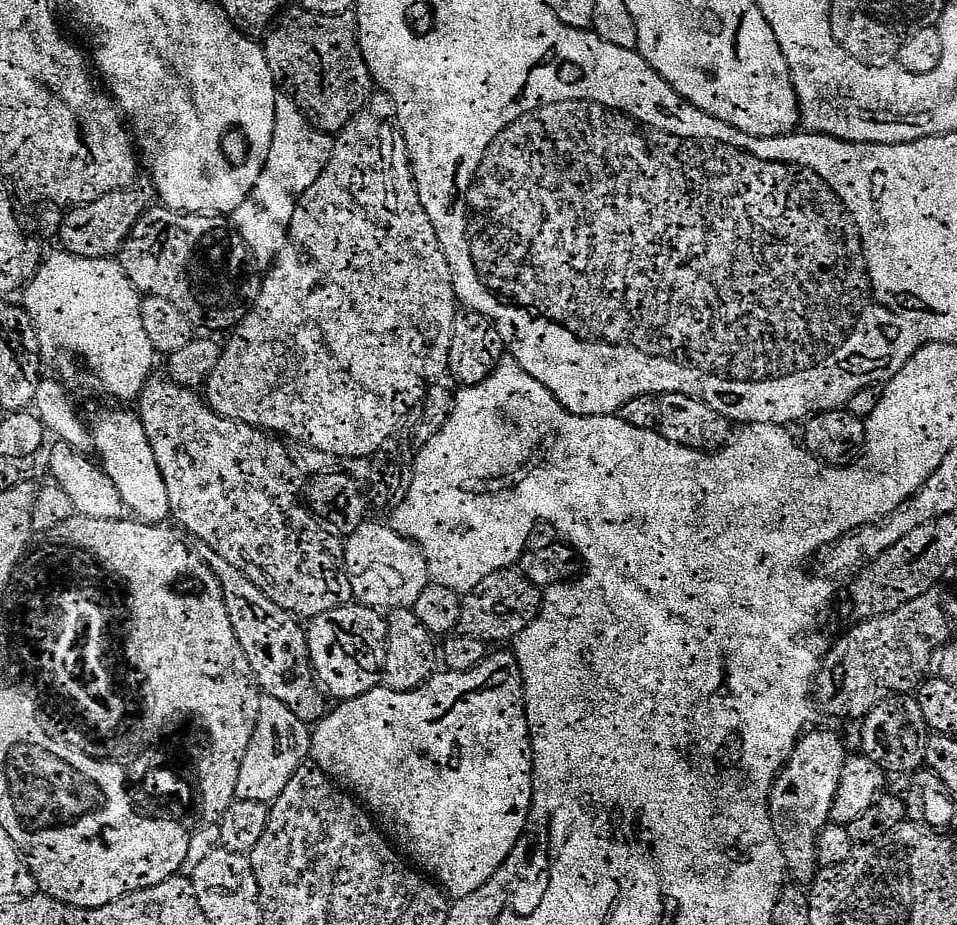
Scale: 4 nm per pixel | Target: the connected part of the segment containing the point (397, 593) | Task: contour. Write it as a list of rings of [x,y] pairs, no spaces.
[[[365,522],[356,532],[347,537],[342,555],[342,567],[346,573],[346,584],[354,597],[355,603],[364,604],[367,608],[391,610],[393,608],[412,608],[418,602],[418,594],[430,583],[427,560],[419,545],[400,536],[391,526],[384,528],[380,524]]]

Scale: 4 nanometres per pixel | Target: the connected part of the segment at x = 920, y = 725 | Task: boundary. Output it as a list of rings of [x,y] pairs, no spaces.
[[[915,695],[891,696],[882,701],[874,710],[870,710],[864,717],[860,728],[860,748],[859,751],[870,762],[874,762],[885,774],[892,772],[908,772],[915,774],[925,767],[927,742],[930,737],[926,718],[922,718],[922,708],[918,706]]]

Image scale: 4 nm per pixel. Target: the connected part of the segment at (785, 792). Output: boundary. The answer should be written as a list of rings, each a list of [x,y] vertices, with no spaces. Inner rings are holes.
[[[805,731],[772,786],[768,809],[774,826],[774,834],[778,838],[780,850],[784,855],[784,867],[790,873],[791,879],[792,876],[796,879],[793,881],[797,885],[808,886],[816,879],[818,871],[816,840],[820,837],[821,830],[831,821],[832,806],[838,792],[838,782],[842,778],[845,759],[844,744],[834,733]]]

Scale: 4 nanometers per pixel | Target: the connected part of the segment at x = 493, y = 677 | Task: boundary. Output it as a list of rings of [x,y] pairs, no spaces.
[[[494,650],[490,653],[486,654],[484,658],[479,661],[472,669],[468,669],[466,671],[454,671],[454,670],[438,670],[426,679],[425,682],[421,683],[418,687],[408,690],[408,691],[398,691],[396,692],[393,688],[386,687],[378,687],[374,690],[370,690],[358,698],[354,698],[353,700],[346,700],[335,705],[336,709],[329,711],[327,715],[325,715],[324,719],[319,721],[311,729],[310,732],[310,760],[311,763],[315,764],[317,768],[322,769],[326,773],[327,776],[331,776],[333,781],[341,782],[340,780],[348,779],[350,783],[356,787],[355,795],[359,797],[361,801],[366,805],[367,811],[371,813],[373,817],[379,818],[381,821],[389,820],[388,828],[386,827],[387,835],[390,837],[391,843],[395,845],[397,849],[421,873],[427,874],[449,897],[455,898],[456,900],[461,900],[462,898],[466,898],[467,896],[472,896],[474,894],[474,890],[478,890],[483,884],[489,883],[492,879],[492,875],[495,872],[500,871],[500,867],[505,864],[508,859],[515,853],[516,845],[521,843],[522,837],[520,836],[524,832],[524,827],[528,824],[528,815],[534,812],[532,806],[532,736],[528,733],[528,719],[526,718],[526,710],[524,709],[524,679],[522,678],[522,670],[518,666],[518,662],[516,661],[515,655],[511,652],[496,652],[500,650]]]

